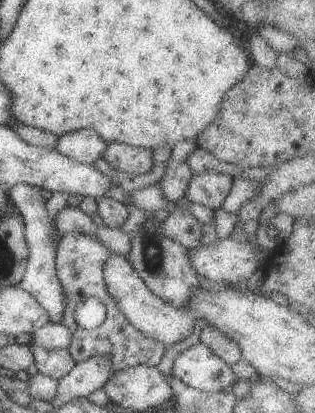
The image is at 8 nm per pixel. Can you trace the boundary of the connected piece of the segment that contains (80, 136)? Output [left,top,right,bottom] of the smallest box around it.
[55,129,107,164]

